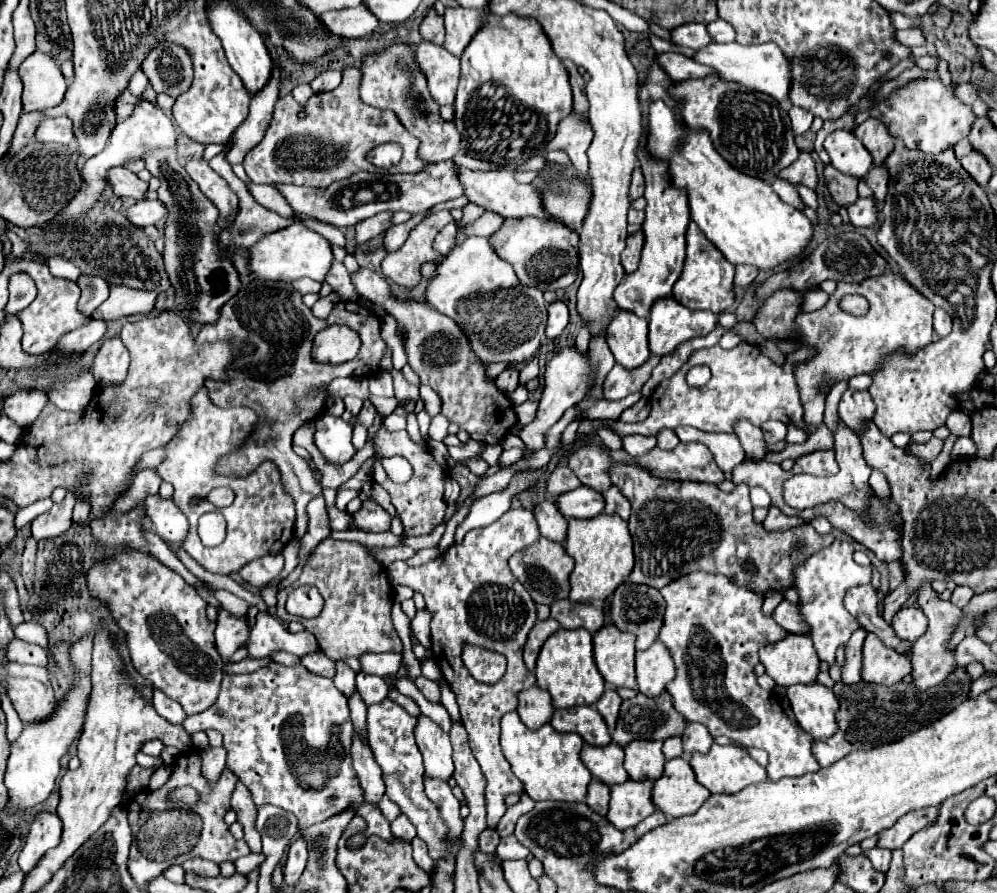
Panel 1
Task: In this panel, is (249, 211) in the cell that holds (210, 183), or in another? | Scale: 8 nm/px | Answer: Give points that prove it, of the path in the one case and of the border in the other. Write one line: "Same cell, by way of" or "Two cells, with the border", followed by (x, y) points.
Two cells, with the border (208, 161), (209, 166), (223, 180), (227, 181), (229, 188), (238, 196), (238, 215), (236, 215), (233, 221)

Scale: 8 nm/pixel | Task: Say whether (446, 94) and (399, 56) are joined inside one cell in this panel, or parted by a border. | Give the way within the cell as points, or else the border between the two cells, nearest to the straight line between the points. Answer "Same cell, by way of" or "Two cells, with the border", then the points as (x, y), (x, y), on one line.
Two cells, with the border (407, 42), (414, 61), (416, 61), (420, 71), (427, 79), (430, 95), (440, 106)

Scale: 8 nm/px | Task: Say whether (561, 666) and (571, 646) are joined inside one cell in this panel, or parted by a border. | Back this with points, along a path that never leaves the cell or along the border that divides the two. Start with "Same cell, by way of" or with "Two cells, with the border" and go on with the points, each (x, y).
Same cell, by way of (574, 663)

